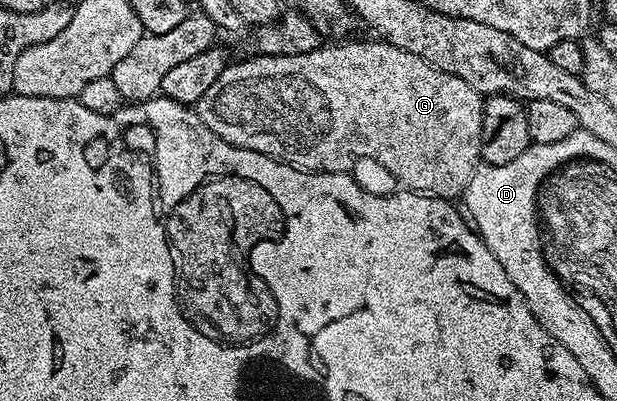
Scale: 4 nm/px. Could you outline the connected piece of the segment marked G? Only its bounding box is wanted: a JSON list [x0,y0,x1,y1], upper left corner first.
[195,39,485,199]

